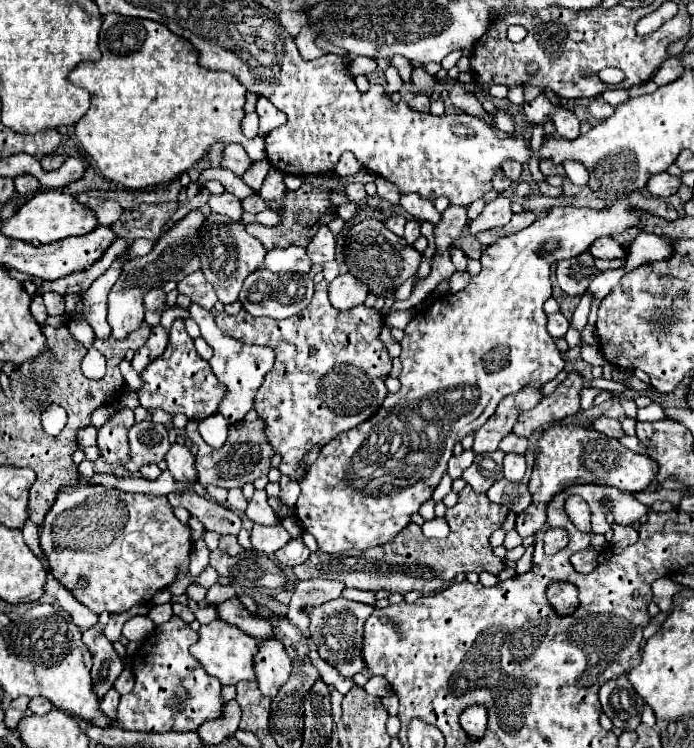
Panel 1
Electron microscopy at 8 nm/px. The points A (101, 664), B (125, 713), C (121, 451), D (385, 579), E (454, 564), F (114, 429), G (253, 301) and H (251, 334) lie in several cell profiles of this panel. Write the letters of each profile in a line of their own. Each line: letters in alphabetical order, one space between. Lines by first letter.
A
B
C F
D E
G
H

